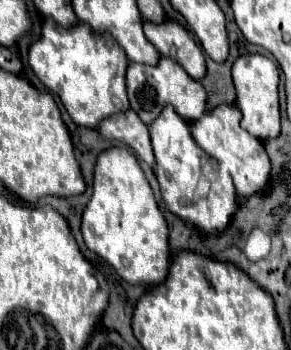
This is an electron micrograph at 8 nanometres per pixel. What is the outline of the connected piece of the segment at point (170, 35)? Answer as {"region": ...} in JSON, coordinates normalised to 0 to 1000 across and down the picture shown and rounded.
{"region":[[[495,57],[495,97],[550,149],[550,160],[605,171],[667,229],[701,223],[708,211],[701,154],[625,69],[598,57],[564,57],[557,69]]]}

